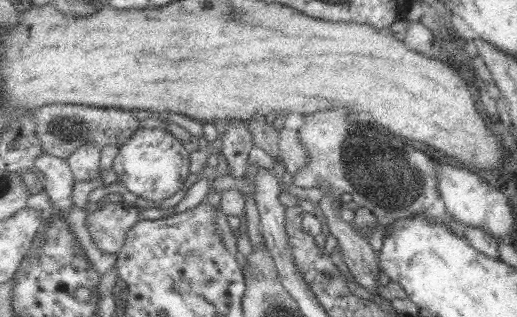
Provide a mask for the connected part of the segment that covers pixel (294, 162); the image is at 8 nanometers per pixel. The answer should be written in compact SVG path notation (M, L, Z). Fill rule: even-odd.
M283 128L281 131L281 150L286 171L298 175L311 164L310 150L304 145L299 130Z

